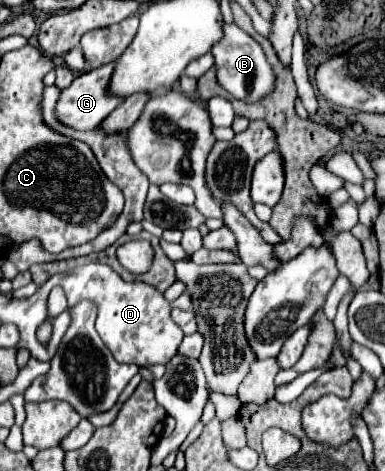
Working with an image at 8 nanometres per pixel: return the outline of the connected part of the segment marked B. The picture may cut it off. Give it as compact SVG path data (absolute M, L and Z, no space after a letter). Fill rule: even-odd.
M223 23L223 37L213 45L213 57L217 65L217 79L223 89L227 89L233 97L243 99L247 103L259 103L275 83L273 71L265 59L261 45L235 23Z

